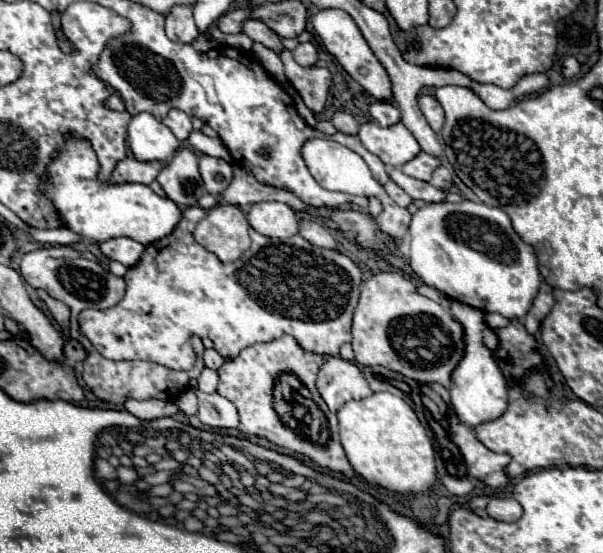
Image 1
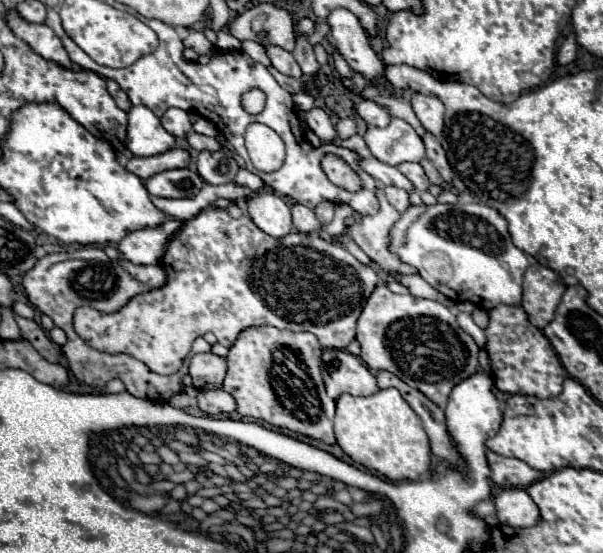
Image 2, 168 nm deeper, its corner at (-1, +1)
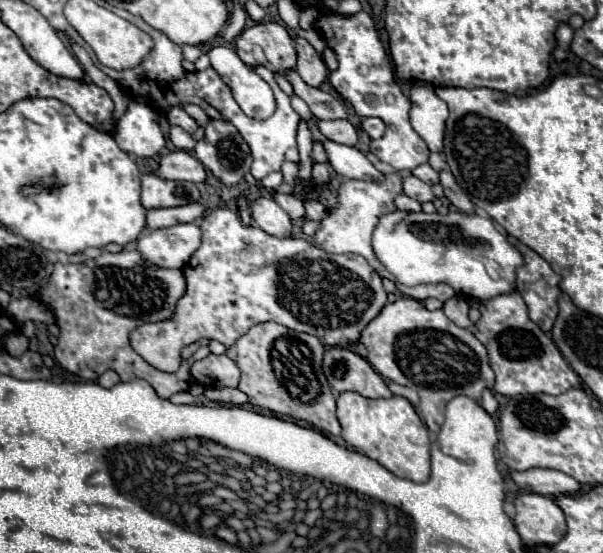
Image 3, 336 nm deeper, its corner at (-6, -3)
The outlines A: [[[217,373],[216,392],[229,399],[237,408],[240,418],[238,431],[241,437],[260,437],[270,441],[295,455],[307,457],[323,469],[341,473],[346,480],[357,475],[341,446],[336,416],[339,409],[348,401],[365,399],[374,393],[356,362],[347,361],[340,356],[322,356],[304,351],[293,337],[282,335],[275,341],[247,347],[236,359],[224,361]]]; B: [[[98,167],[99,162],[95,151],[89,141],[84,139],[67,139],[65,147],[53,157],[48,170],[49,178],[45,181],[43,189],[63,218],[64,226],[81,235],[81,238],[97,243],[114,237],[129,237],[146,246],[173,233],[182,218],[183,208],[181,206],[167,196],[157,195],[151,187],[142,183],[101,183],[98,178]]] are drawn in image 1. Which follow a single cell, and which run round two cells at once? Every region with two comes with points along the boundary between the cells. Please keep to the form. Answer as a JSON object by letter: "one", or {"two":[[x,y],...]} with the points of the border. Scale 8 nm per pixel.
{"A":{"two":[[324,356],[318,368],[315,385],[325,404],[335,414]]},"B":"one"}

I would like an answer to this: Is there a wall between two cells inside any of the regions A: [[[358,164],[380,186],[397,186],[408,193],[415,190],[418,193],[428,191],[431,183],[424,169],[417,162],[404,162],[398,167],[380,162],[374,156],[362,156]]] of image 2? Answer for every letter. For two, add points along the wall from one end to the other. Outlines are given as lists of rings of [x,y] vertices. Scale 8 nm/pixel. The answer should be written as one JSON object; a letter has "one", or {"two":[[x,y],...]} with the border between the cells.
{"A":{"two":[[397,167],[410,182],[413,189]]}}

